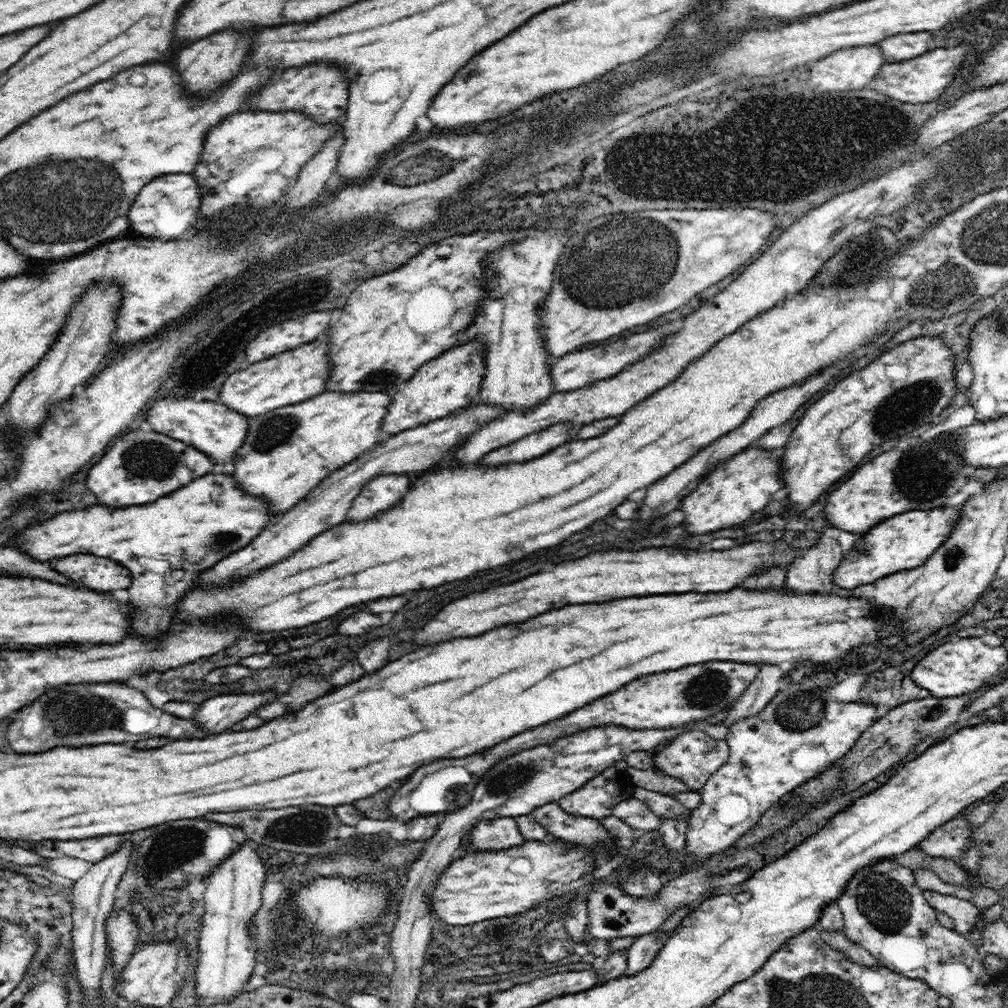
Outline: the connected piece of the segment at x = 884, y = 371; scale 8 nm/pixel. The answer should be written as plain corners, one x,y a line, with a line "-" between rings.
923,336
905,341
904,344
880,354
880,358
870,362
860,372
854,372
838,382
832,392
824,394
804,412
800,424
786,443
785,454
780,458
783,486
788,488
791,507
798,512
810,508
808,504
814,504
820,498
818,494
824,494
826,488
836,484
836,478
842,478
848,470
858,466
870,450
892,438
900,438
902,434
912,432
926,422
930,423
934,416
941,416
955,395
955,390
955,358
951,348
937,336

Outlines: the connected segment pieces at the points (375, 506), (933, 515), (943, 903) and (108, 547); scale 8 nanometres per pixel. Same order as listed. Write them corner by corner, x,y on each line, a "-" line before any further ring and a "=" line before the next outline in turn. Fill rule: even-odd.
380,474
372,477
347,510
348,522
370,520
386,512
388,508
400,504
408,490
410,484
404,474
=
942,506
928,512
910,510
908,514
898,514
894,518
888,518
886,522
872,528
870,534
856,536
852,550
834,570
832,582
846,590
852,590
856,586
876,582
882,576
900,572
904,568
918,568
950,536
950,530
958,522
958,514
960,514
960,508
=
923,890
927,903
938,912
945,912
955,922
955,930
960,935
973,942
976,948
981,948
985,923
982,910
968,900
962,900
949,894
940,894
933,890
=
206,474
188,486
176,490
174,494
166,498
158,498
158,502
146,504
146,506
130,506
122,510
108,510
106,506
92,506
88,510
76,510
58,514
58,518
50,518
50,522
42,522
38,526
26,528
18,538
20,552
30,554
36,560
50,560
50,558
64,558
76,552
82,554
94,554
112,558
120,564
124,564
132,572
132,586
130,586
130,606
134,610
134,622
132,630
138,636
164,636
170,628
176,602
184,596
184,592
192,586
198,574
202,570
214,566
228,554
244,548
246,544
256,538
264,526
270,522
270,514
264,506
262,498
246,494
232,476
228,474
-
182,570
182,580
174,580
172,572

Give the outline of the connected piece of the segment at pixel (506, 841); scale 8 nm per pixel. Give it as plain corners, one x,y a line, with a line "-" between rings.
502,817
478,822
470,830
466,843
474,850
497,851
520,846
524,841
515,817

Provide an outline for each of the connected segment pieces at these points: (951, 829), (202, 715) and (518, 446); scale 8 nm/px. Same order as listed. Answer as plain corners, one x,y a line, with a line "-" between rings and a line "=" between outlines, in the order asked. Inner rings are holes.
958,815
946,824
938,826
936,830
932,830
916,848
920,848
930,856
942,856
959,864
957,860
967,849
971,832
971,826
965,816
=
226,694
210,698
198,710
194,721
202,728
203,732
220,734
232,728
236,722
248,718
262,702
266,702
270,694
=
558,422
558,424
546,426
544,430
532,432
532,434
528,434
512,444
502,446
498,450
492,450
490,454
486,454
480,460
480,466
500,466
500,464
508,464
508,462
534,460
534,458
562,446
564,442
568,442
570,428
572,428
572,424
569,422

